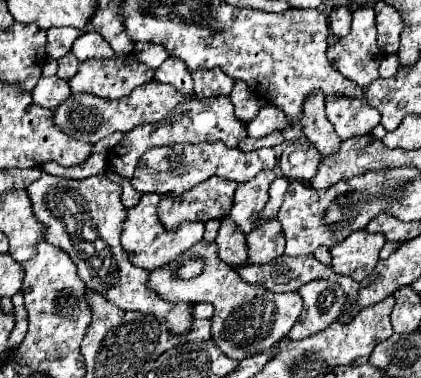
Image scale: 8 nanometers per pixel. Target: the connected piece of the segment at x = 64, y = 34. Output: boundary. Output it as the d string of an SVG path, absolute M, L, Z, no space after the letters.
M52 27L46 31L48 35L48 45L46 45L46 53L52 59L60 59L64 53L70 51L72 43L84 35L86 29L72 29L72 27Z

